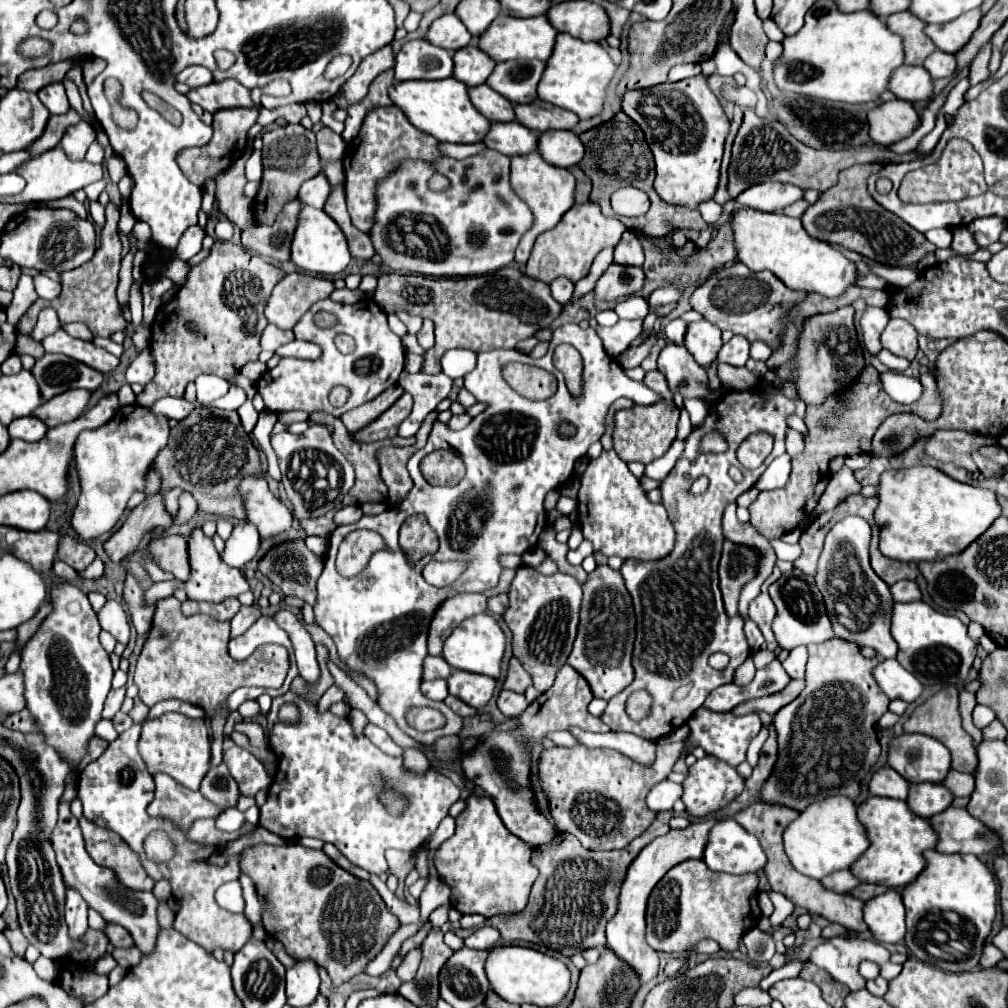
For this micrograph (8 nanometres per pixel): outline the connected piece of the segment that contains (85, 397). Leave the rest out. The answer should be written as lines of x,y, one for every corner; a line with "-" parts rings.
86,389
66,391
62,395
46,401
44,405
40,405
40,409
34,413
34,417
40,417
42,421
46,421
48,427
70,423
86,411
90,395
92,393
86,391

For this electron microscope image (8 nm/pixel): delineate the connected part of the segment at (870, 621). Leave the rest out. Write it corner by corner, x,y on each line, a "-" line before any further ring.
846,517
836,523
826,537
824,551
818,561
816,585
824,595
836,637
856,643
858,647
872,647
884,659
896,659
898,645
890,635
894,599
888,585
870,567
868,543
870,525
866,519

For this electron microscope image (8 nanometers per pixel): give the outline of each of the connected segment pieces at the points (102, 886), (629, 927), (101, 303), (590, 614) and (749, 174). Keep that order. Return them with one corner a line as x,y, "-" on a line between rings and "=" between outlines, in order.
70,803
60,805
60,819
58,819
58,825
56,825
50,839
52,839
54,851
56,851
56,859
58,859
58,865
62,869
62,877
64,877
66,887
78,889
80,895
86,899
88,907
96,909
108,923
118,923
118,925
126,927
132,933
136,947
144,955
150,955
156,949
156,937
160,933
160,925
158,925
158,917
156,917
156,909
158,909
156,897
152,893
132,891
132,889
122,887
116,881
112,869
100,867
92,861
92,857
84,849
80,825
70,813
=
708,819
708,821
692,823
686,829
670,829
666,835
656,837
650,845
646,845
626,873
626,881
620,891
618,913
606,925
606,937
608,937
608,947
614,953
618,953
618,957
622,961
626,961
626,965
630,965
634,969
640,985
646,985
648,981
652,981
658,975
658,953
654,949
650,949
650,945
646,945
646,939
644,939
644,931
646,931
644,915
646,915
648,895
652,893
656,883
666,875
666,871
670,867
674,867
686,859
702,859
702,853
708,845
710,829
716,823
718,823
718,819
=
110,203
106,207
106,225
102,229
100,249
86,265
82,265
80,269
72,269
70,273
64,273
62,275
62,293
54,301
46,303
58,311
62,325
74,323
74,321
86,323
96,337
110,337
117,331
124,331
128,326
128,322
120,313
120,305
116,297
120,259
122,259
122,243
120,235
118,235
118,217
120,217
118,209
=
598,565
584,583
578,637
568,657
568,663
588,679
594,697
608,701
632,683
634,637
636,637
636,617
624,579
620,571
614,571
608,565
=
754,109
744,111
744,121
742,127
734,139
732,147
732,163
728,169
728,191
732,197
742,193
744,189
762,183
766,179
770,181
780,181
780,183
792,183
802,189
818,189
820,193
834,187
838,183
838,173
842,169
848,169
852,165
876,161
876,159
890,159
890,161
912,161
914,155
900,157
890,153
886,147
870,143
870,145
860,145
854,149
844,149
844,151
818,151
812,147
806,147
800,143
790,131
776,119
772,117
760,117
754,113

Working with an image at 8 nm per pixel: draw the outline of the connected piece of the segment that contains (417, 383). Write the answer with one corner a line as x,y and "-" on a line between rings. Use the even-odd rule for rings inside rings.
402,373
398,383
414,397
414,409
412,413
402,421
398,427
400,437
414,437
426,419
428,413
432,413
442,399
446,399
452,391
452,379
444,373
428,375
428,373

